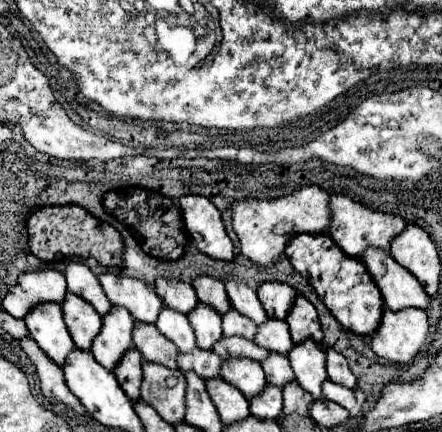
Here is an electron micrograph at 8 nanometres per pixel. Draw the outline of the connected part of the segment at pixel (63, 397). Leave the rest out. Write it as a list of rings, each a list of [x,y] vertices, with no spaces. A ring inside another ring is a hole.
[[[32,337],[20,339],[20,345],[22,345],[22,349],[26,351],[26,355],[30,357],[30,361],[34,363],[34,367],[36,367],[36,371],[38,371],[42,395],[44,395],[46,399],[50,399],[50,401],[60,401],[60,403],[64,403],[66,407],[74,409],[76,413],[84,415],[86,409],[84,409],[82,403],[78,401],[78,397],[74,397],[74,395],[70,393],[70,389],[68,389],[66,383],[64,383],[62,367],[56,365],[56,363],[38,347],[38,343],[36,343]]]

